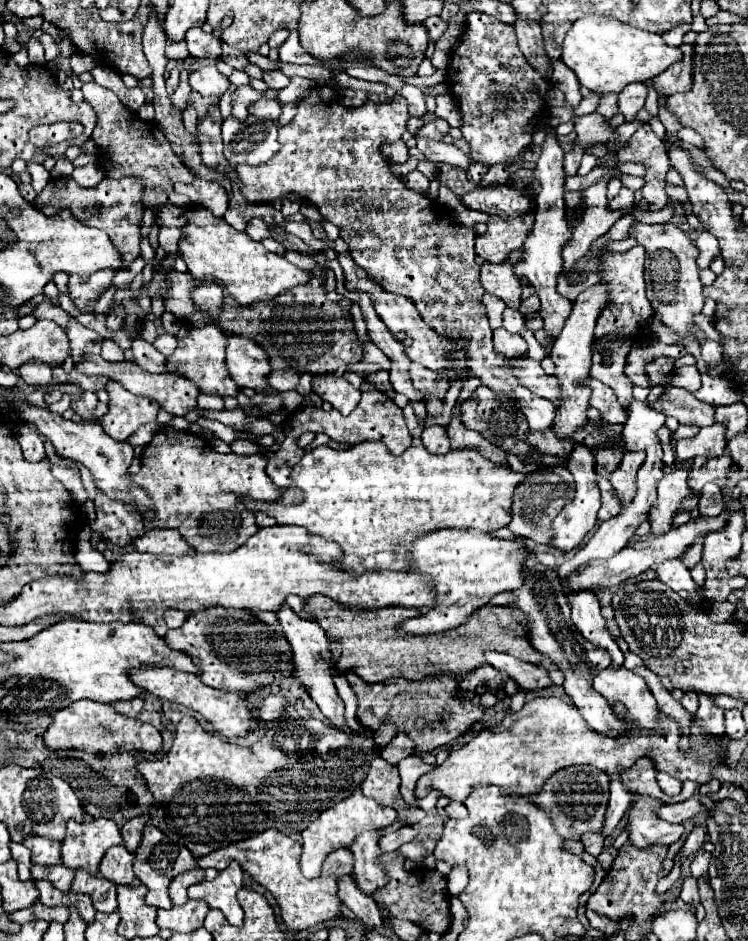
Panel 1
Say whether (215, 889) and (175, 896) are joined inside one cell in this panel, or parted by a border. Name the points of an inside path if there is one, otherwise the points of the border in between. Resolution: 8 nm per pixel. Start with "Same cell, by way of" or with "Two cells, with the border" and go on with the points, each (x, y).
Two cells, with the border (189, 899), (187, 891), (190, 886), (193, 886), (198, 882), (213, 880), (216, 876), (218, 876), (219, 871)

